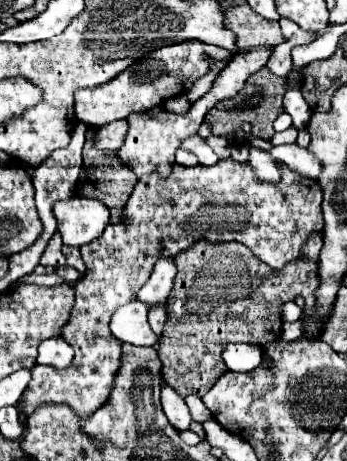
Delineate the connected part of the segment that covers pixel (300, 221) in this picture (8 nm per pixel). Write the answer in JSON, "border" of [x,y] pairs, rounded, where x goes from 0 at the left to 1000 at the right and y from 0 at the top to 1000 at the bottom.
{"border":[[[669,345],[628,349],[611,362],[501,358],[484,388],[461,388],[455,375],[403,384],[357,449],[363,479],[311,488],[277,523],[231,536],[254,588],[219,614],[207,688],[179,718],[179,735],[219,757],[207,792],[179,805],[104,792],[46,883],[86,900],[115,874],[190,874],[231,905],[265,900],[311,870],[346,800],[352,744],[317,727],[317,688],[340,666],[386,653],[392,631],[432,605],[455,557],[507,557],[576,518],[617,527],[686,523],[767,575],[813,584],[824,570],[870,557],[865,536],[899,505],[928,505],[922,445],[928,410],[916,410],[916,393],[870,384],[830,362],[813,375],[813,393],[790,401],[749,393],[715,358]]]}

